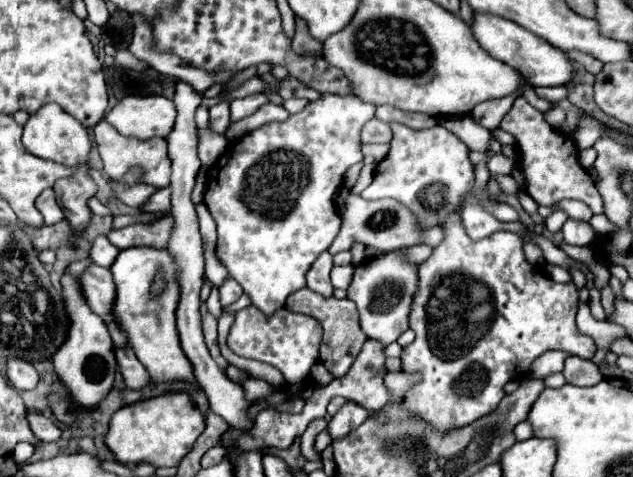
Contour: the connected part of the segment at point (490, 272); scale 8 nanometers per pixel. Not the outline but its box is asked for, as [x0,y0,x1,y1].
[402,214,596,432]

